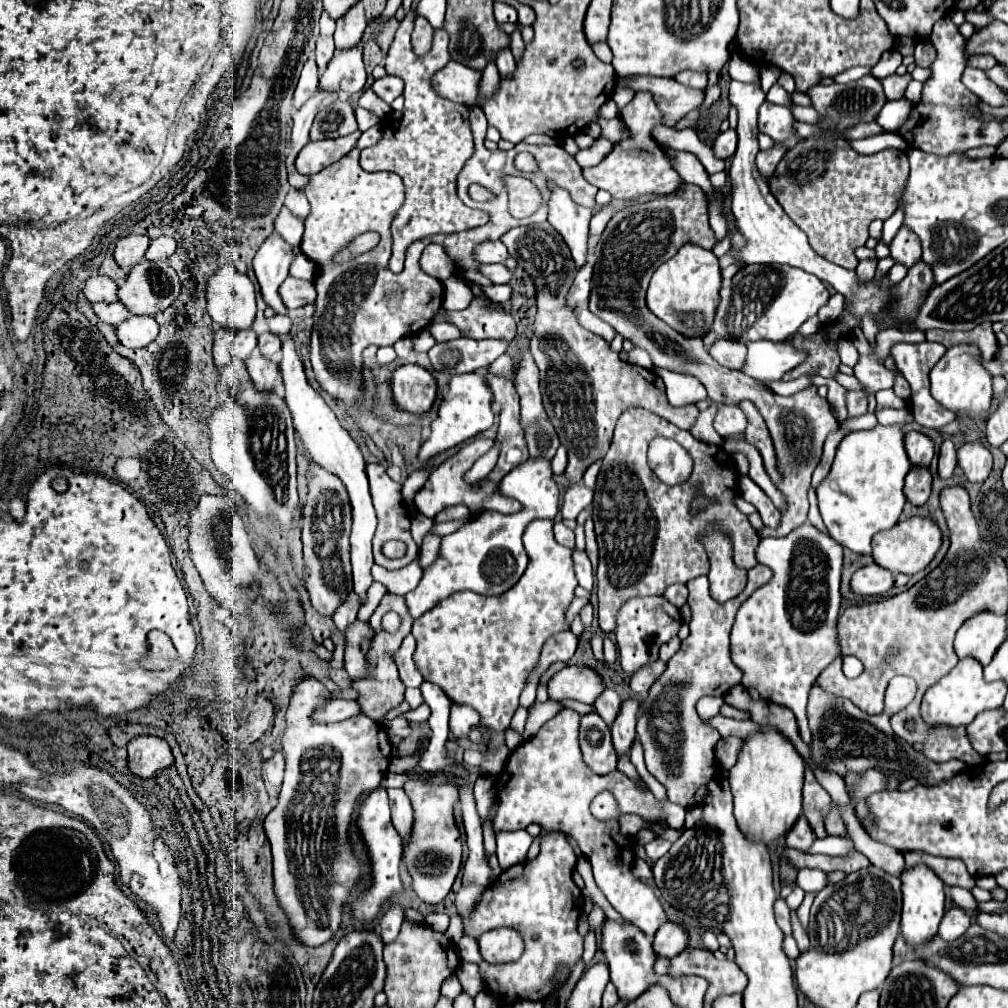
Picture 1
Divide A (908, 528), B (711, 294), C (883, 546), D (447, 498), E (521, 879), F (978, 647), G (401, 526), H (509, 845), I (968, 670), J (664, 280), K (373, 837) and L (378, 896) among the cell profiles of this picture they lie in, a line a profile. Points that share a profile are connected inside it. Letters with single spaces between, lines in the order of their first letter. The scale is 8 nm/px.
A C
B J
D
E
F
G
H
I
K L

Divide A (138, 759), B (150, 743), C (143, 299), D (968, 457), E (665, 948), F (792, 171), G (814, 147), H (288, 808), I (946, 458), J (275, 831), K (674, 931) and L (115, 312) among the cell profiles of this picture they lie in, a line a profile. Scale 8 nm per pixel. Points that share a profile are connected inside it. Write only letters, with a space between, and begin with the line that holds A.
A B
C
D
E K
F G
H J
I
L

